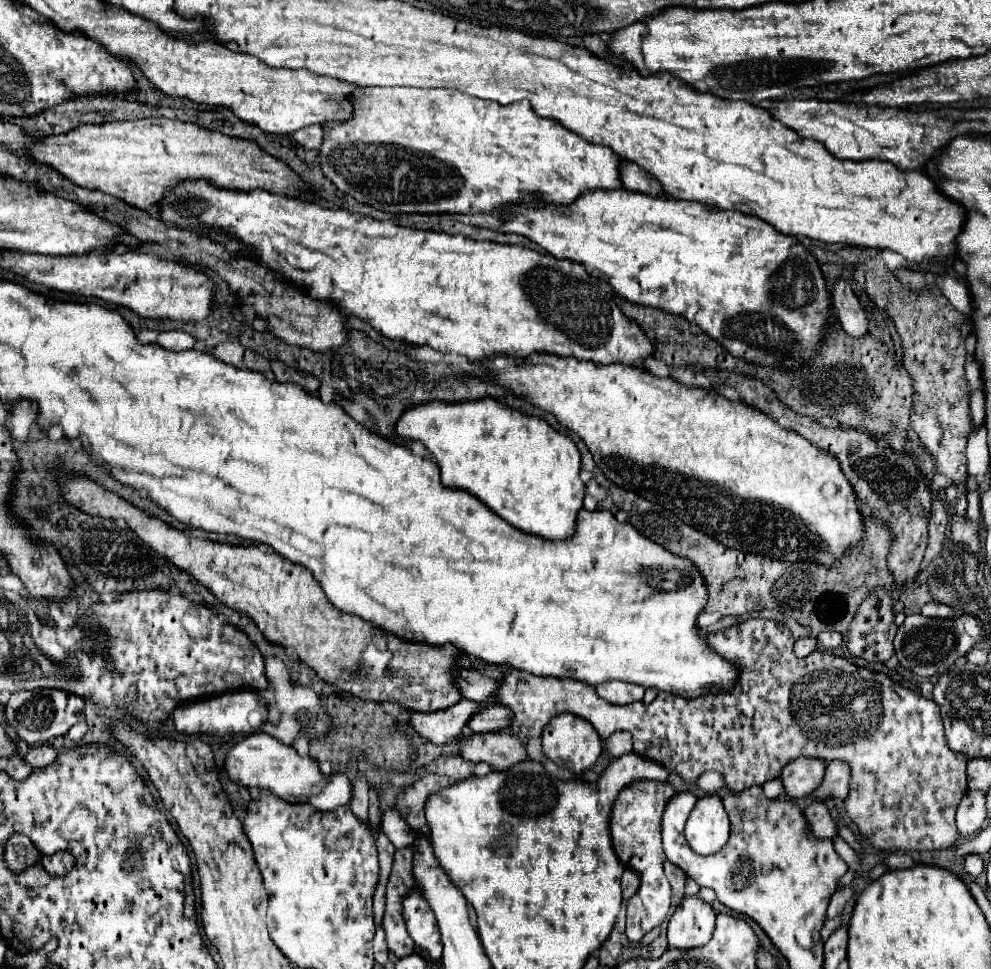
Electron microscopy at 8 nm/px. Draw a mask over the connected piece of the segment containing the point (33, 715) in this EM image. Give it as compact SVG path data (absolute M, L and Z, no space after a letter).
M25 690L13 692L7 706L7 726L11 726L17 736L29 744L47 744L57 736L69 732L75 722L85 720L85 702L79 696L71 696L65 690Z

